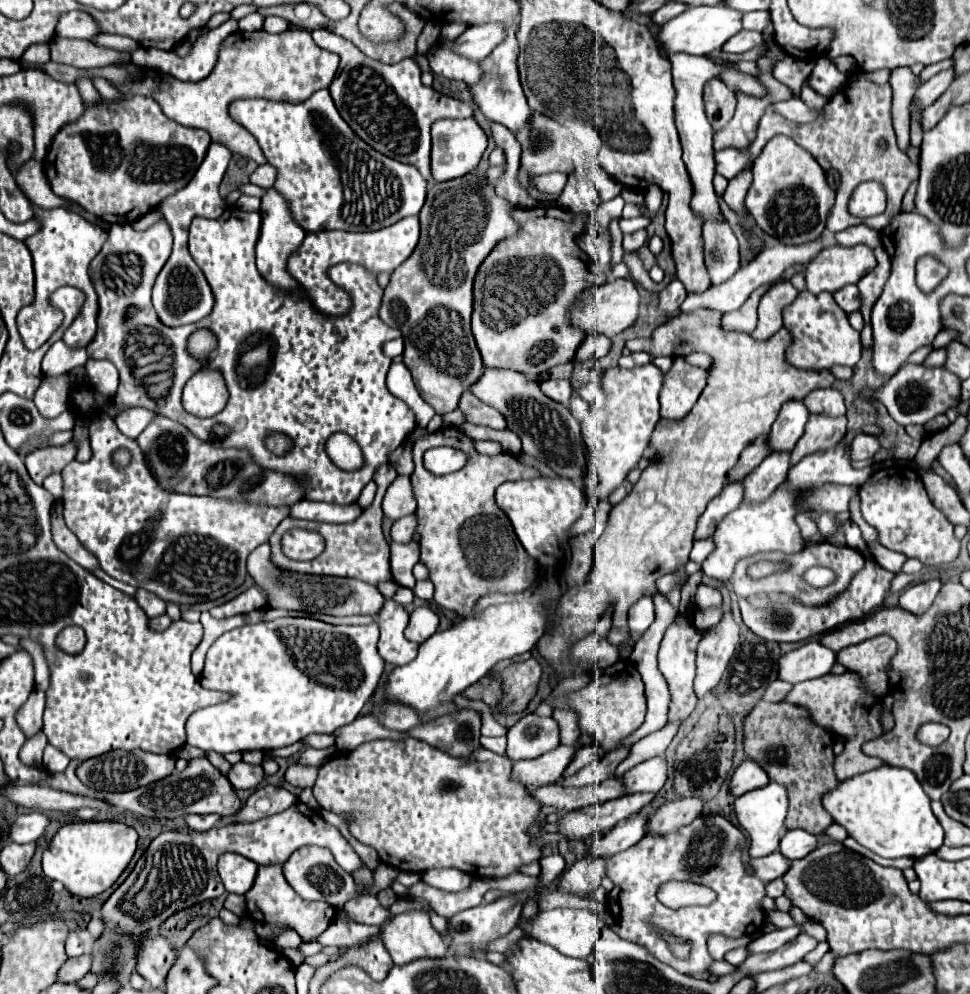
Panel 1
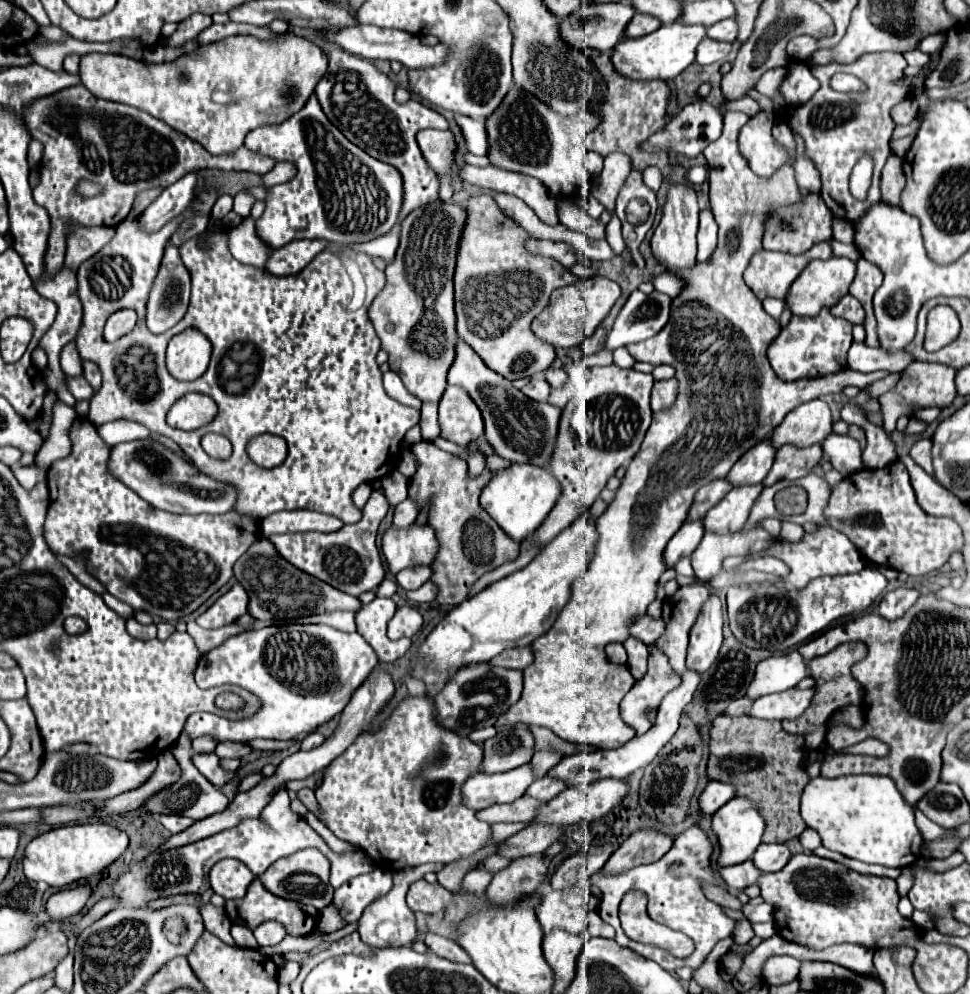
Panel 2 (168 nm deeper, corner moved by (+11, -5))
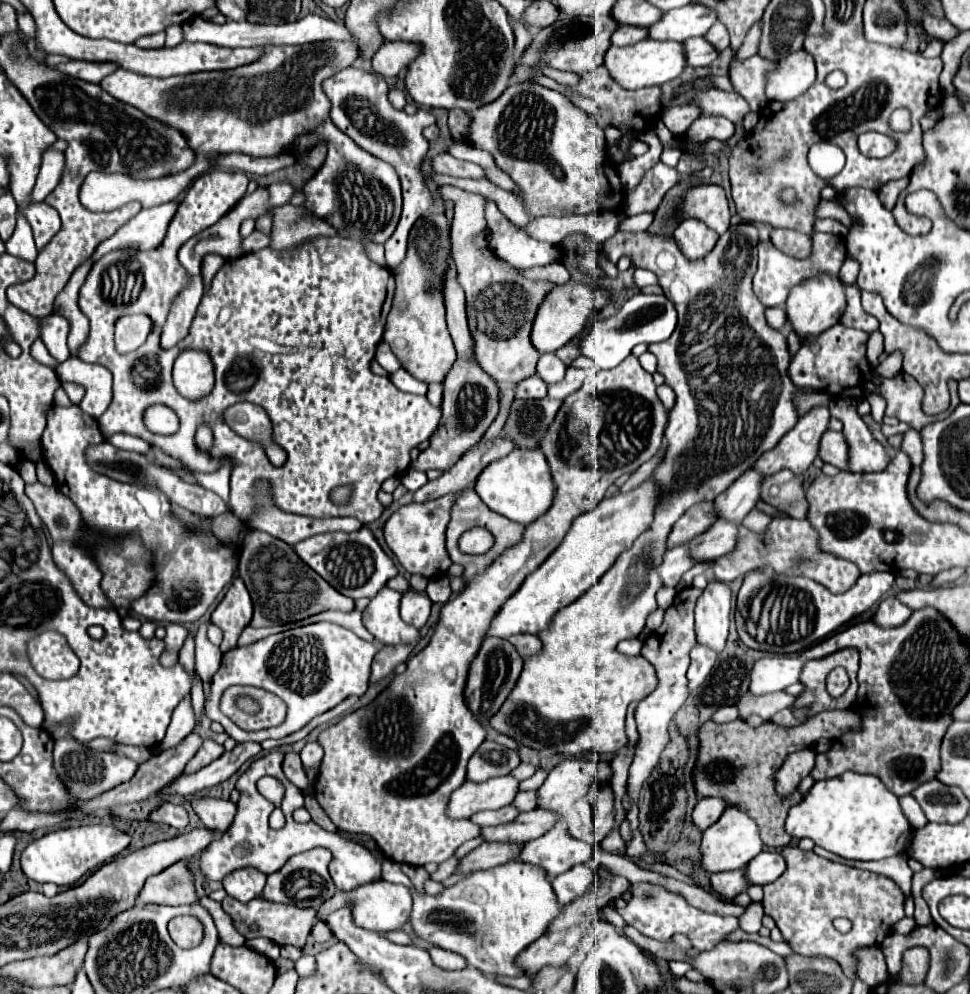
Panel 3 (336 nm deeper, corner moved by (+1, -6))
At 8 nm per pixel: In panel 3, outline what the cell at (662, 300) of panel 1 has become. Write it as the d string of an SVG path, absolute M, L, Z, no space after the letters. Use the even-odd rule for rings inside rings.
M636 294L630 300L624 302L624 306L606 320L594 320L588 334L580 340L580 354L594 360L602 370L616 368L636 344L654 344L668 340L670 334L676 328L676 310L674 304L664 296L648 296L648 294Z

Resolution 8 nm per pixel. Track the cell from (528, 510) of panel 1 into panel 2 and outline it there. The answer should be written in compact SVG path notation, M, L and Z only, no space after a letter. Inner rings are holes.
M510 465L508 469L498 471L484 487L480 495L480 505L504 529L508 537L520 543L544 523L544 519L556 505L560 493L560 483L546 469L536 465Z

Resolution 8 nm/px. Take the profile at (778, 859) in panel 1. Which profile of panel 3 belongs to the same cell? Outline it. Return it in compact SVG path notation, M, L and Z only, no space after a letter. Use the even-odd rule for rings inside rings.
M732 870L710 874L710 886L716 896L720 894L724 900L732 900L734 896L748 888L748 882L744 878L744 870Z

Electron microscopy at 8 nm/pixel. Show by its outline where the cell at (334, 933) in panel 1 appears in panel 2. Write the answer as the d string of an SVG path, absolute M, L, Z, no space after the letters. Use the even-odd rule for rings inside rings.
M264 921L264 923L260 923L260 925L254 929L254 937L256 937L256 941L258 941L260 947L264 947L264 945L274 947L274 945L278 945L286 935L288 935L286 929L284 929L282 925L278 925L276 921Z

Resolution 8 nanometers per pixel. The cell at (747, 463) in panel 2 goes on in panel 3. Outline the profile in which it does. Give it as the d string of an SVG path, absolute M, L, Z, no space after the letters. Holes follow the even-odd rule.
M752 468L746 470L724 494L714 500L714 506L718 506L718 520L726 518L728 522L742 522L742 518L760 500L762 480L764 478Z

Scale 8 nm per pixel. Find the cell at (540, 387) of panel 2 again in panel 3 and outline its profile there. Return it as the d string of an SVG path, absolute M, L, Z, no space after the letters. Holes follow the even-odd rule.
M536 374L514 386L514 398L544 398L544 396L546 396L546 382Z

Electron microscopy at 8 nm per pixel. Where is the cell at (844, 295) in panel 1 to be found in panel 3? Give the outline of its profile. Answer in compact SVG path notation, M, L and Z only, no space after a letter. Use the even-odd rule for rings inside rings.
M854 284L846 288L846 310L844 310L840 322L848 328L858 328L858 330L864 330L864 332L878 330L878 320L862 310L860 290Z

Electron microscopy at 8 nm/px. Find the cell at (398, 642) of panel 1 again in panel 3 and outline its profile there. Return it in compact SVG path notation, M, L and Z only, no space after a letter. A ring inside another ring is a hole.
M384 586L362 612L364 626L376 638L378 644L414 642L420 636L420 632L414 626L402 622L398 614L400 598L402 598L400 592L394 592L388 586Z

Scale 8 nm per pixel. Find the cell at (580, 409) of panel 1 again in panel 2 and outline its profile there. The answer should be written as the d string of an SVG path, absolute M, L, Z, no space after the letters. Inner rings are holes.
M554 389L552 393L550 393L550 403L552 405L556 405L556 407L564 407L568 401L570 401L570 397L572 397L572 393L570 391L566 391L566 389Z

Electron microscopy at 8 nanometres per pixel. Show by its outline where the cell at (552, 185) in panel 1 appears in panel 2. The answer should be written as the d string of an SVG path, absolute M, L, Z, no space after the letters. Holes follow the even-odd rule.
M466 165L466 167L462 167L460 177L466 183L476 185L476 187L494 189L498 193L510 193L510 195L522 199L528 207L532 207L544 223L548 223L548 225L558 223L556 199L548 193L548 189L544 187L542 181L536 181L528 175L504 171L494 165L488 165L488 167Z

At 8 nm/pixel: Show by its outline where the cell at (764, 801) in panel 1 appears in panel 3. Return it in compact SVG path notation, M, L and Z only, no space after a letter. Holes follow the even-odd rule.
M726 808L724 814L720 816L720 820L702 832L702 840L700 840L700 854L702 854L700 860L702 862L700 862L700 866L708 874L746 868L746 864L756 854L760 854L762 848L764 848L764 844L760 840L756 822L748 814L740 812L738 808Z

